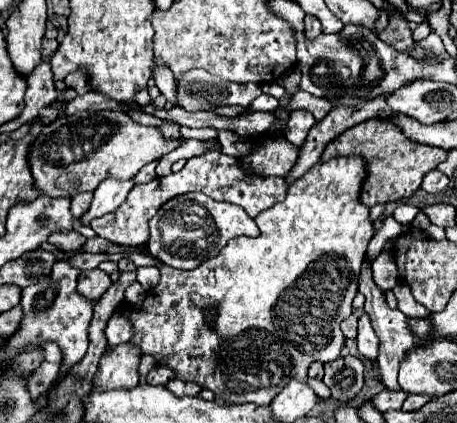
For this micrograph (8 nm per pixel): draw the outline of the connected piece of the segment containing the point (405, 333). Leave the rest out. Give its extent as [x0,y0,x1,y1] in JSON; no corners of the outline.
[358,263,414,391]

